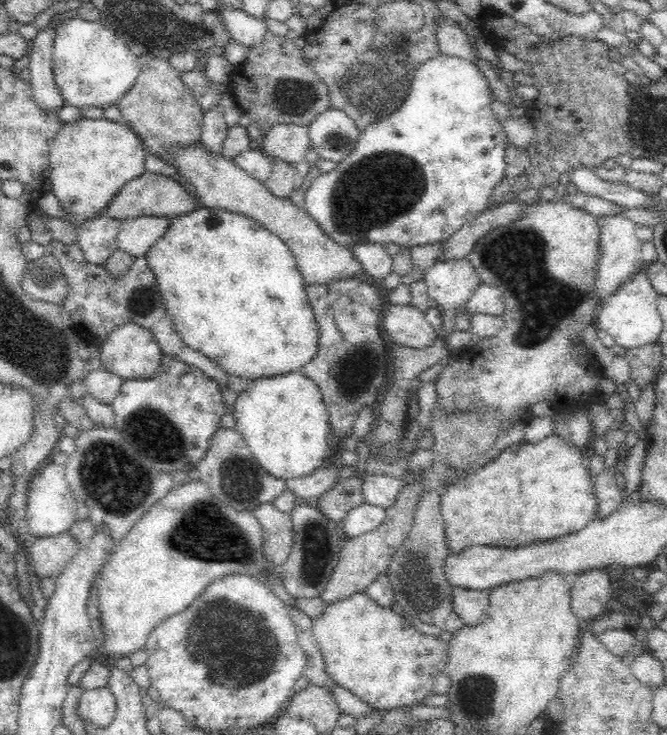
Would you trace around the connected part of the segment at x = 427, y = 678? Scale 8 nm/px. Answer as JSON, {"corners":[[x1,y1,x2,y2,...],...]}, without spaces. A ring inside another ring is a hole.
{"corners":[[365,592,351,594,348,598,327,605,322,616,320,616,318,620,313,621,313,635,315,636,318,648,322,654,322,659,324,659,325,672,329,675,330,680,332,680,337,686,348,690,351,694,360,698,362,702,366,702,366,704,378,711,391,711,393,709,402,709,404,707,420,705,421,700,434,694,432,691,434,678,443,673,448,660,449,643,442,641,440,636,436,637,421,633,418,629,410,625,410,622,406,617,398,615,392,611,391,607,380,606]]}

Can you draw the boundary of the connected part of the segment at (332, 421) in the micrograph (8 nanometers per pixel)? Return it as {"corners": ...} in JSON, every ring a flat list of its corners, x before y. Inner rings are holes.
{"corners":[[346,279,345,281,334,281,329,285,318,285,309,289,306,287,305,291,317,325,318,346,314,358,306,362,300,372,314,381,320,389,322,401,326,407,328,433,330,433,330,444,334,453,344,444,344,439,353,434,354,421,362,408,373,407,376,411,381,394,391,381,393,354,380,335,384,305,373,284,356,279]]}

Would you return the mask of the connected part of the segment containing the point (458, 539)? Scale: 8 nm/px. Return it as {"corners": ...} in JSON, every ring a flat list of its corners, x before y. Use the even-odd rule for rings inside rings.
{"corners":[[556,434,536,444,522,441,499,453,490,464,443,488,441,515,448,550,460,554,470,547,513,549,536,541,552,541,577,533,595,519,596,493,588,468,590,451,572,447,570,442]]}

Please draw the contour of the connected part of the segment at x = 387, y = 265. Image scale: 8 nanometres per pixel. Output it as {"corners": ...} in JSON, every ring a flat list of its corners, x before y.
{"corners":[[360,244,352,248,354,257,362,263,371,280,384,279,393,272,394,258,392,258,383,246,378,244]]}

